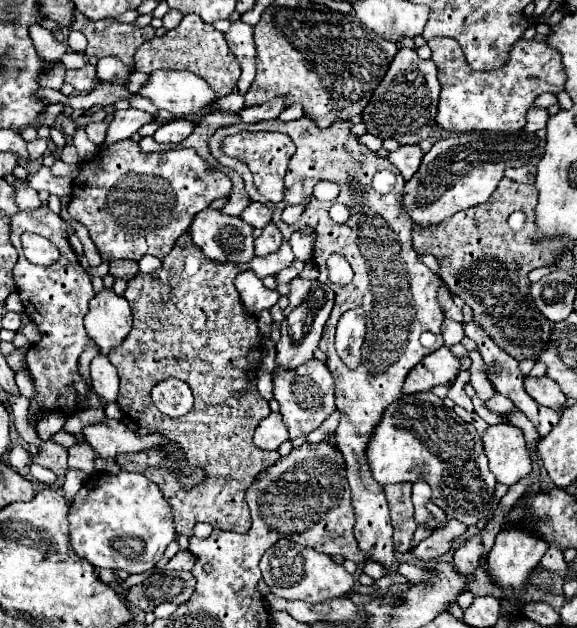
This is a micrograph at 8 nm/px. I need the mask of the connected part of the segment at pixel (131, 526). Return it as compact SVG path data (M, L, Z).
M118 472L118 474L94 474L88 482L76 492L70 504L70 538L74 552L88 560L96 568L110 568L110 570L124 570L128 574L144 572L144 558L142 556L164 556L164 550L174 540L174 520L172 508L162 496L158 484L150 482L146 476L136 472Z

